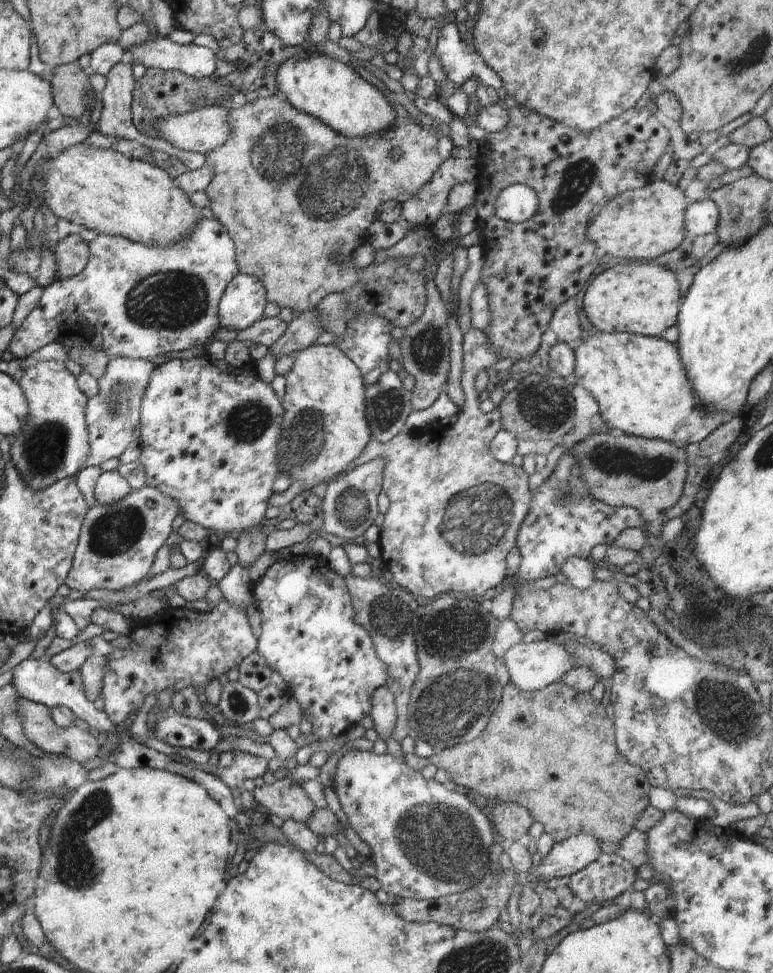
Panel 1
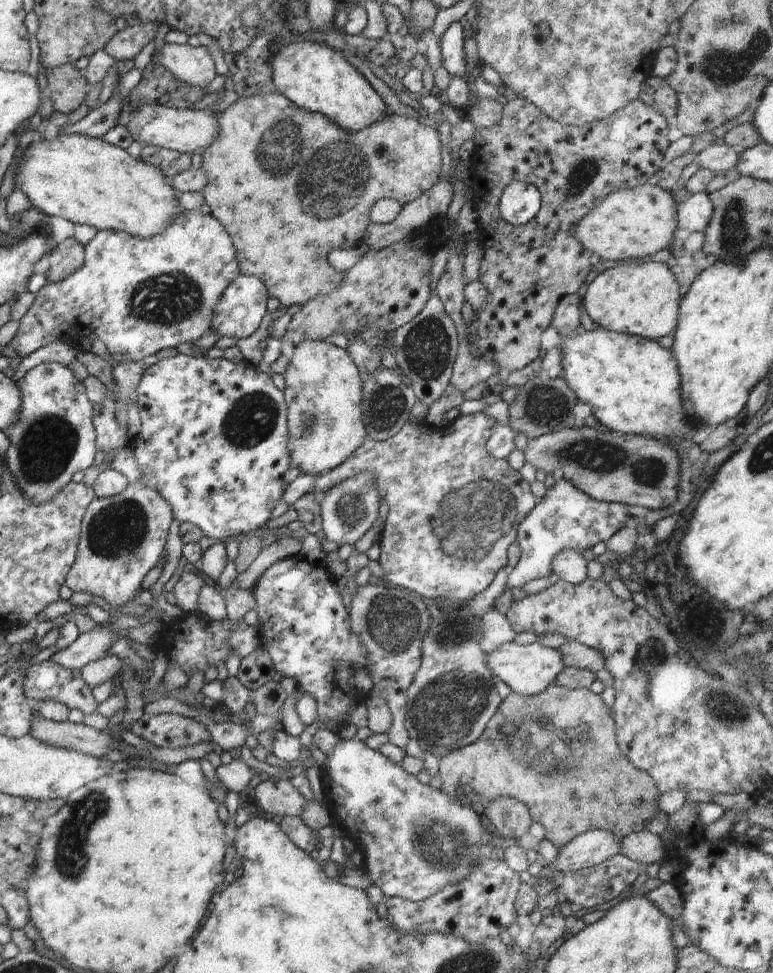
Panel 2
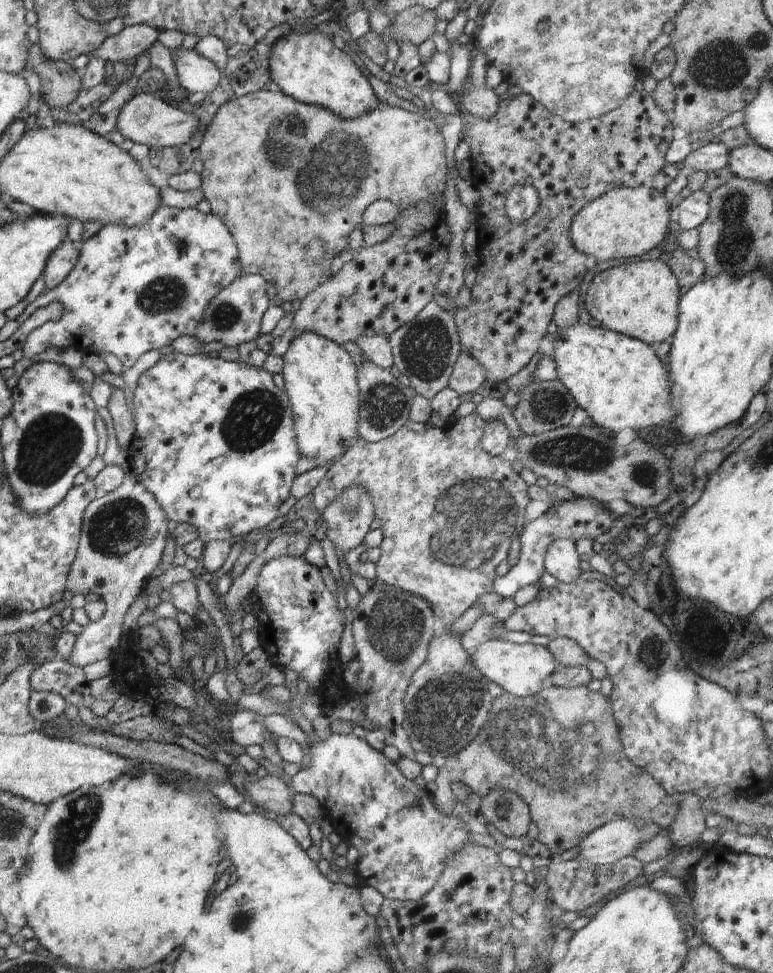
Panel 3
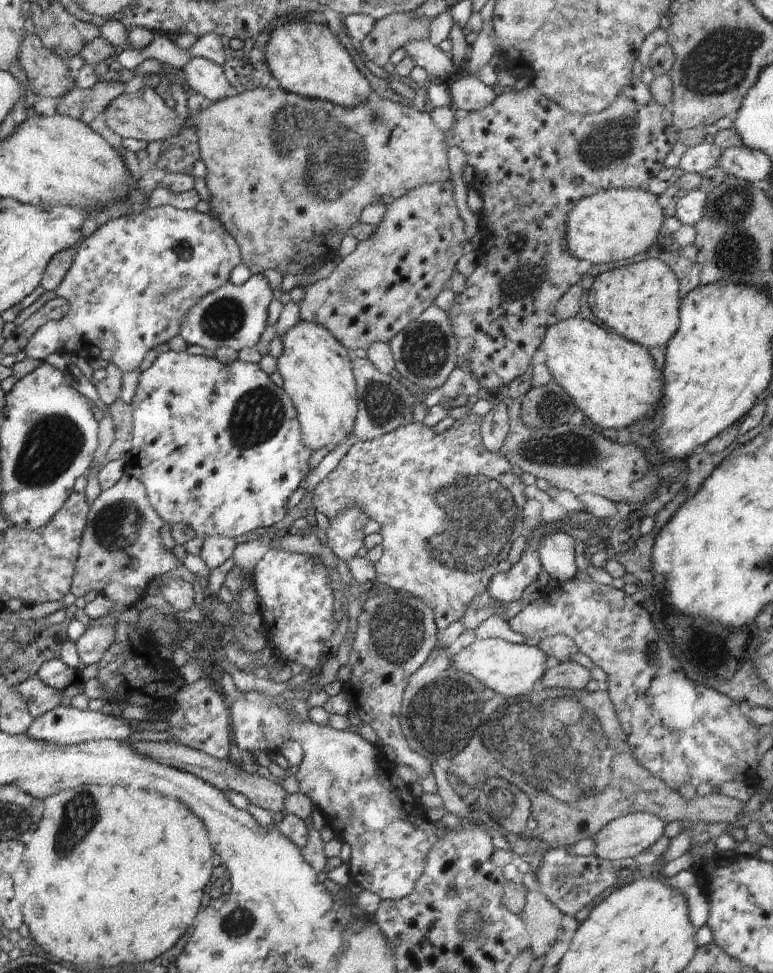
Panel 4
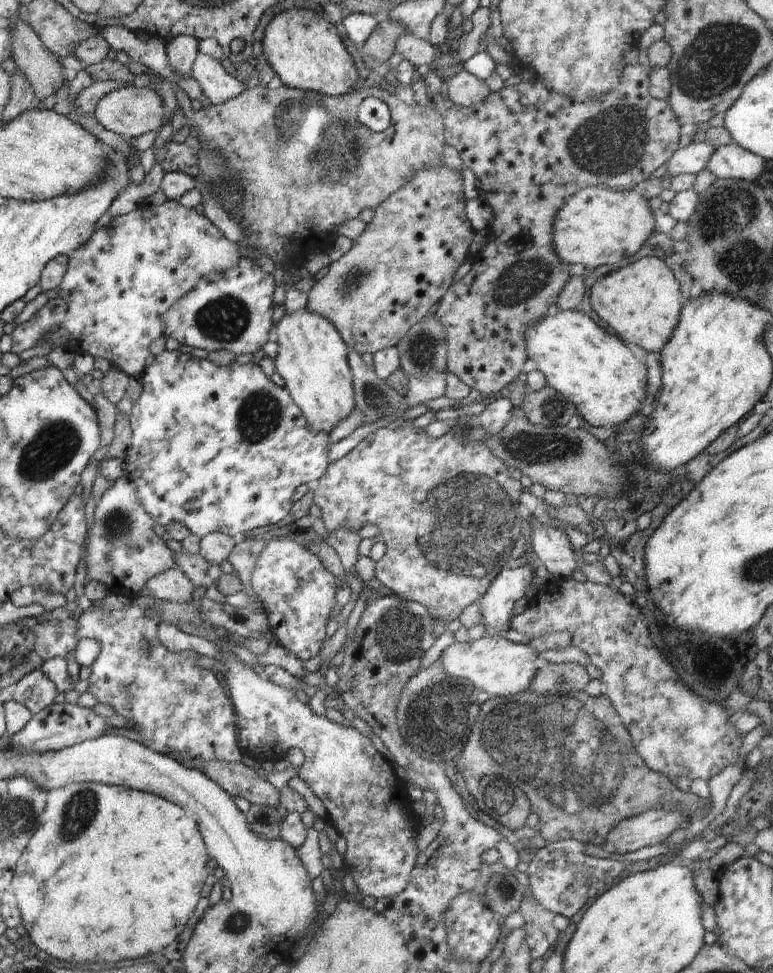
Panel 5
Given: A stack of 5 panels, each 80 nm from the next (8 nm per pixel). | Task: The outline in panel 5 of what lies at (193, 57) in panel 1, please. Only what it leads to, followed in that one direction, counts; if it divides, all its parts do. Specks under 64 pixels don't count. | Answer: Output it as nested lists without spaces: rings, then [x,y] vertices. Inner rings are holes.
[[[202,53],[193,62],[191,76],[197,80],[212,105],[236,98],[246,89],[241,82],[226,72],[220,61]]]

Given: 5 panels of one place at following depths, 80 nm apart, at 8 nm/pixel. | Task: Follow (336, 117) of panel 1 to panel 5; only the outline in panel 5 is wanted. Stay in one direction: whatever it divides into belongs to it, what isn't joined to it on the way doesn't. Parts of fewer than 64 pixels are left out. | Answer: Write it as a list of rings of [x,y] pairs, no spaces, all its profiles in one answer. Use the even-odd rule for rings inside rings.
[[[292,6],[290,10],[275,16],[265,28],[263,55],[281,84],[288,88],[339,97],[366,85],[357,73],[353,56],[346,50],[336,27],[313,10]]]

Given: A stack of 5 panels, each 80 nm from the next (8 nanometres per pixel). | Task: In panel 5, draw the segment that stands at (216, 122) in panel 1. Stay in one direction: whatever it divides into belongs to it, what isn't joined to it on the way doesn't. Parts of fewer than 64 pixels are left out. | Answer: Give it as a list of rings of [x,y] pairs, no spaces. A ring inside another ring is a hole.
[[[123,87],[108,93],[96,105],[95,117],[104,128],[122,136],[125,140],[142,136],[146,132],[156,132],[168,120],[164,115],[168,113],[163,105],[161,96],[152,87]]]

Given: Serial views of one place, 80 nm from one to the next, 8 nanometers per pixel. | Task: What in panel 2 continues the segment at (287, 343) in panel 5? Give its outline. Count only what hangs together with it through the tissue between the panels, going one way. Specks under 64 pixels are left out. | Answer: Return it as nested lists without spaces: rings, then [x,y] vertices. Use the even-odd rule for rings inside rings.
[[[305,340],[287,351],[289,365],[283,391],[287,402],[288,448],[291,467],[300,469],[301,474],[312,474],[318,478],[322,473],[340,466],[356,452],[368,438],[361,419],[362,376],[346,349],[333,345],[328,340]]]

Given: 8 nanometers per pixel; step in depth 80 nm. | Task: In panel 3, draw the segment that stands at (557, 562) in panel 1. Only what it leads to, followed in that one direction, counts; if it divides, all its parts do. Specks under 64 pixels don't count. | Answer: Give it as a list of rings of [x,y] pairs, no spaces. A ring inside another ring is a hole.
[[[576,497],[566,500],[557,506],[552,503],[550,508],[535,520],[528,524],[520,525],[519,539],[521,551],[518,562],[503,577],[497,576],[493,582],[493,591],[504,598],[513,598],[514,594],[524,588],[538,582],[539,578],[546,571],[545,554],[547,548],[558,539],[570,539],[575,544],[580,538],[596,540],[604,533],[610,532],[615,524],[615,517],[610,514],[606,505],[591,501],[586,497]]]

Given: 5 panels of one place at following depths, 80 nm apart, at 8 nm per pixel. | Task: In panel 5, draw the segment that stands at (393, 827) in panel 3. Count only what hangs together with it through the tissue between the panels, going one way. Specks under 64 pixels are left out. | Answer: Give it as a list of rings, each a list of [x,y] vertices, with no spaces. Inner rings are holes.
[[[222,646],[216,647],[222,651],[224,654],[224,660],[222,661],[228,667],[228,673],[226,678],[222,678],[224,685],[226,686],[228,695],[230,699],[233,701],[233,707],[235,710],[235,723],[238,728],[237,730],[237,743],[241,748],[243,754],[248,754],[250,757],[257,759],[258,761],[265,761],[265,760],[275,760],[277,759],[281,753],[285,753],[288,749],[292,747],[299,748],[303,755],[305,756],[303,766],[302,766],[302,774],[300,777],[306,783],[306,786],[312,790],[318,798],[320,798],[320,802],[324,804],[324,808],[326,808],[326,820],[335,828],[337,834],[339,836],[344,836],[347,842],[347,850],[346,854],[343,855],[343,864],[344,870],[349,876],[353,878],[355,882],[355,886],[361,896],[368,895],[374,896],[376,899],[383,899],[386,897],[393,897],[398,896],[410,882],[410,873],[414,868],[415,862],[417,861],[417,856],[419,855],[418,844],[416,843],[416,835],[418,834],[417,830],[419,829],[420,823],[420,816],[417,812],[417,809],[412,810],[412,804],[414,801],[409,798],[407,793],[407,782],[403,782],[399,779],[399,777],[395,773],[394,764],[388,761],[376,748],[372,745],[372,741],[365,735],[361,734],[355,728],[347,728],[344,727],[342,724],[337,724],[335,722],[331,722],[326,718],[324,715],[318,715],[312,712],[311,707],[309,707],[306,703],[301,703],[297,696],[299,692],[296,692],[288,687],[275,685],[273,682],[269,682],[266,678],[262,675],[261,670],[255,670],[254,667],[249,667],[245,665],[243,662],[240,662],[238,658],[235,657],[231,653],[231,650]]]

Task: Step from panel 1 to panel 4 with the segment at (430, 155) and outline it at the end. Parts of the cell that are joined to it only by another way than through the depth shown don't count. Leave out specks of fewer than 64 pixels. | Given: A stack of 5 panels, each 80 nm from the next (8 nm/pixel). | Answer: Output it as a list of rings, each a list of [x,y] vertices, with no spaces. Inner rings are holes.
[[[280,87],[274,90],[257,88],[228,96],[215,102],[200,114],[190,111],[190,117],[194,118],[198,127],[199,153],[202,162],[206,165],[205,182],[210,192],[209,198],[215,216],[238,243],[242,263],[253,275],[275,269],[283,277],[287,274],[310,276],[316,271],[315,267],[319,263],[323,266],[330,258],[334,258],[341,247],[341,240],[348,235],[352,225],[360,221],[361,212],[368,205],[380,203],[389,205],[415,188],[426,183],[443,183],[451,176],[447,157],[450,146],[445,140],[445,134],[432,121],[431,115],[426,111],[419,112],[415,108],[395,103],[390,99],[381,99],[374,91],[362,104],[353,109],[345,109],[320,99],[307,99],[286,92]]]

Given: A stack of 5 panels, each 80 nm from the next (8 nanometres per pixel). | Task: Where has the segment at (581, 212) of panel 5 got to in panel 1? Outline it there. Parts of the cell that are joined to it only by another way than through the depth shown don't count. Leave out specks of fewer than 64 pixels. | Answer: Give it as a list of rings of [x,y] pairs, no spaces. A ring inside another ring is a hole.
[[[666,180],[653,181],[642,188],[621,192],[599,212],[599,215],[590,221],[586,236],[594,243],[596,248],[604,250],[606,256],[630,258],[630,260],[652,260],[664,253],[677,249],[686,238],[685,212],[689,202],[684,191],[677,185]]]

